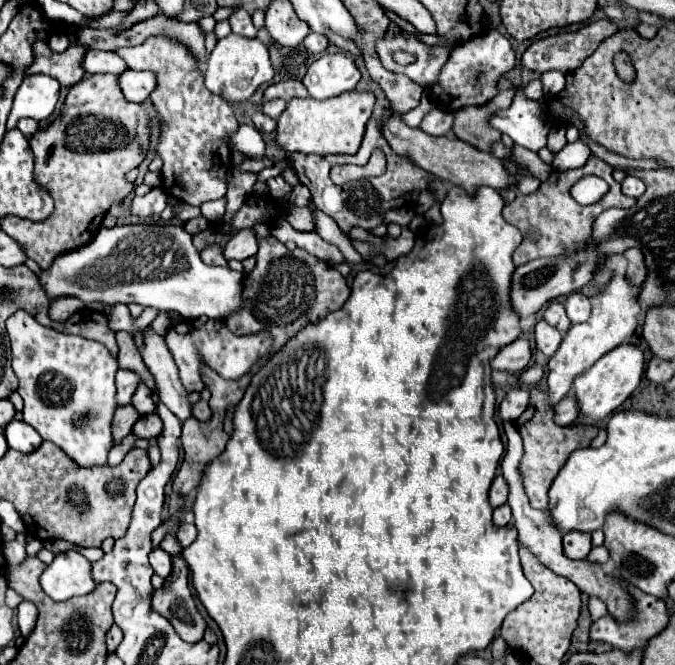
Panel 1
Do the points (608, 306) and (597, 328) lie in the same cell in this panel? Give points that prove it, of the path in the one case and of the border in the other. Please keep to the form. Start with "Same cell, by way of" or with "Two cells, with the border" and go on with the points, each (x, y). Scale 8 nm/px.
Same cell, by way of (602, 316)

